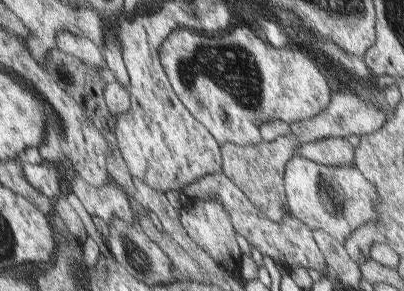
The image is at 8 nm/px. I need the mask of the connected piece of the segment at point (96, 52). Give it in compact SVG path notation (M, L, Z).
M69 31L56 32L56 48L60 51L75 56L82 62L96 68L108 67L103 54L92 41L84 36L77 36Z

